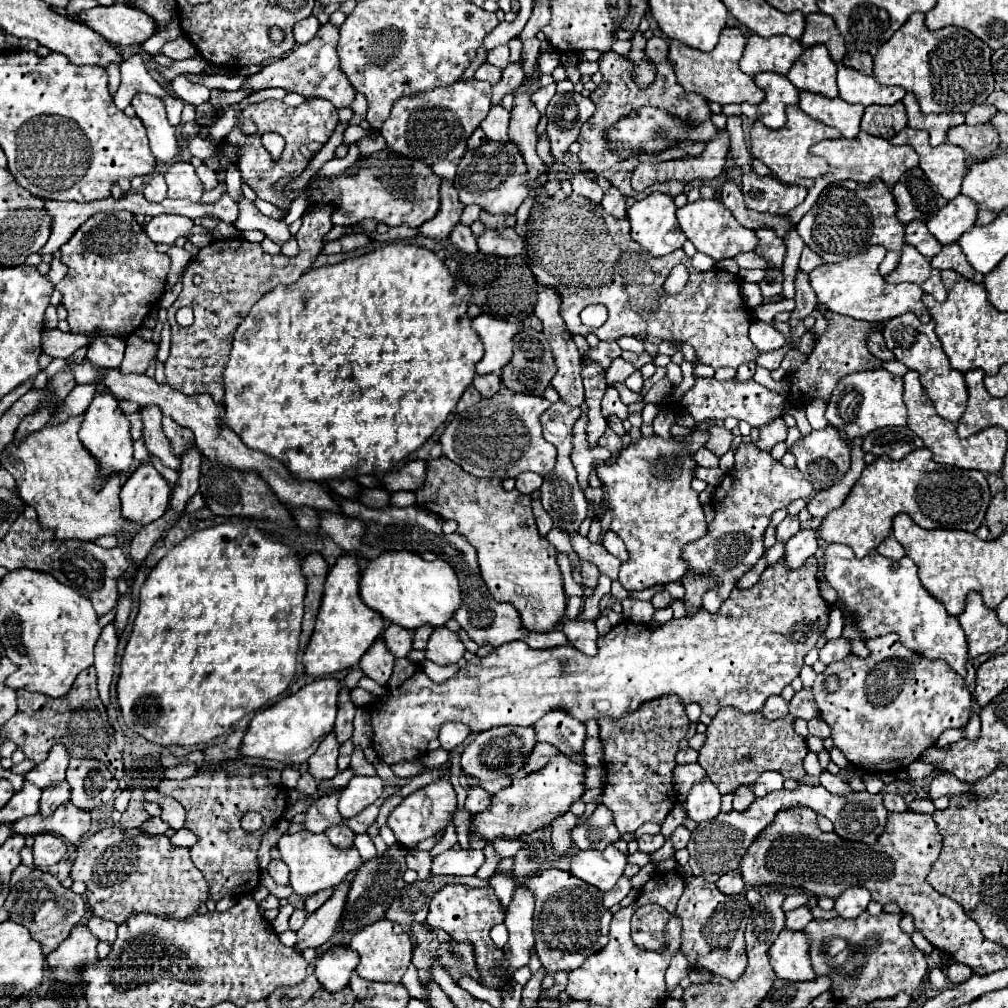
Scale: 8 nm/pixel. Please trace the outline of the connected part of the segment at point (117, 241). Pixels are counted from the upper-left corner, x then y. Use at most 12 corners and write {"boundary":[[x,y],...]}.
{"boundary":[[129,211],[61,247],[71,333],[127,337],[165,291],[169,255]]}

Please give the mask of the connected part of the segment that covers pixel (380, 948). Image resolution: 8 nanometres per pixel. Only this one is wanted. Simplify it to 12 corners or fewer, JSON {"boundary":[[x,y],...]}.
{"boundary":[[389,919],[363,927],[349,947],[369,981],[401,981],[411,937]]}

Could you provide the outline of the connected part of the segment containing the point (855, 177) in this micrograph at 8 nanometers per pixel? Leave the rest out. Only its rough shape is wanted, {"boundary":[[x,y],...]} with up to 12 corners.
{"boundary":[[865,135],[821,141],[829,163],[805,199],[843,179],[889,187],[919,165],[913,149]]}

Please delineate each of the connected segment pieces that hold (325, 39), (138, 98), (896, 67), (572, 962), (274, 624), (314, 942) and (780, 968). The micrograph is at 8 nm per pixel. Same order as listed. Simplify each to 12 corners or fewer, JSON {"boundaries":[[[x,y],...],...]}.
{"boundaries":[[[339,27],[267,63],[243,89],[283,87],[351,105],[339,69]],[[135,93],[131,107],[157,159],[175,159],[179,141],[165,103]],[[923,13],[879,47],[875,79],[923,113],[993,93],[991,49]],[[567,871],[523,885],[535,953],[573,971],[609,941],[603,893]],[[195,531],[149,573],[117,701],[199,745],[295,675],[301,553]],[[351,879],[307,917],[297,949],[323,945],[335,931]],[[783,929],[769,947],[779,979],[811,981],[809,935]]]}

